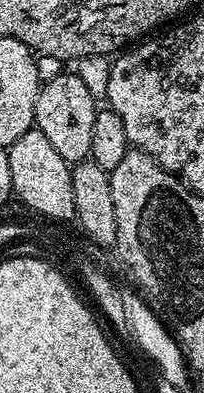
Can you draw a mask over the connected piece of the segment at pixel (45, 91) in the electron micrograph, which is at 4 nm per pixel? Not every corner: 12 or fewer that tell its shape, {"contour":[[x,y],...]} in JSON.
{"contour":[[74,73],[45,78],[35,130],[69,165],[90,156],[98,100]]}

